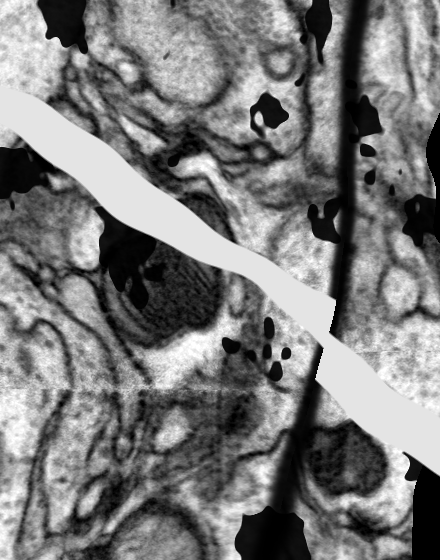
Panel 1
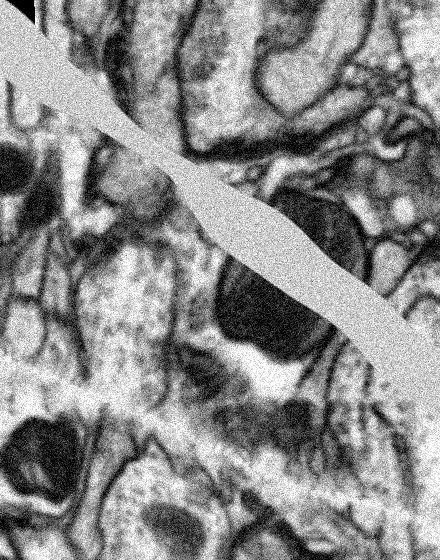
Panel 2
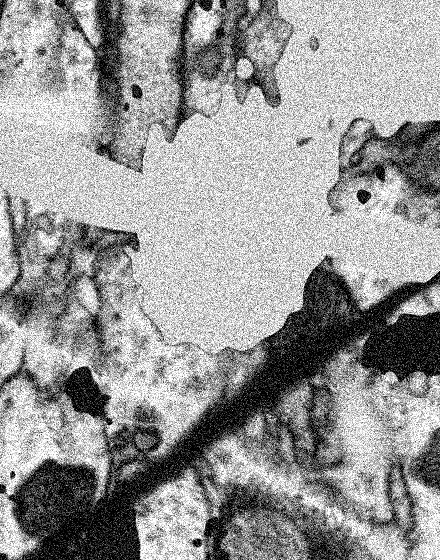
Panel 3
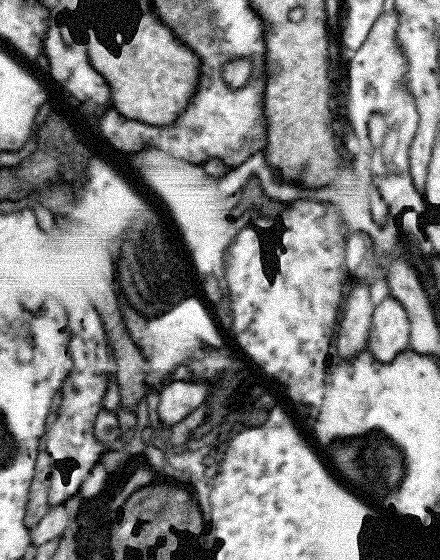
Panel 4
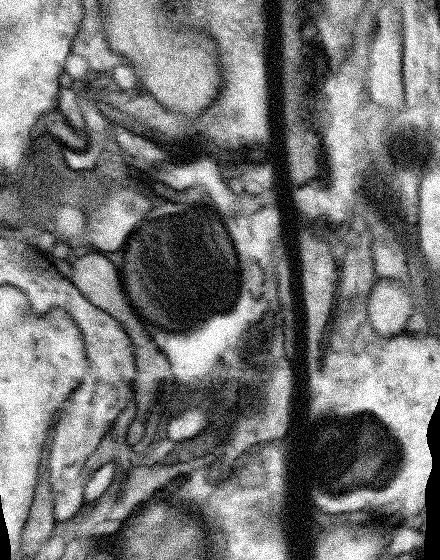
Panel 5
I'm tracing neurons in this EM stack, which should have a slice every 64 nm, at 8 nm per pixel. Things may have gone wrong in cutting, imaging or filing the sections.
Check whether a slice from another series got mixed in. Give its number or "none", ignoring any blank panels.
none

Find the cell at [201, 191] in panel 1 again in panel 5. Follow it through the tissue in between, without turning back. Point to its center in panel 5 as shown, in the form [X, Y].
[191, 195]

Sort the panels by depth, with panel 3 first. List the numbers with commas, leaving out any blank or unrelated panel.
3, 4, 1, 5, 2

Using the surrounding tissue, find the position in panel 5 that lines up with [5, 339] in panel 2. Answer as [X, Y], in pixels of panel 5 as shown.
[411, 315]

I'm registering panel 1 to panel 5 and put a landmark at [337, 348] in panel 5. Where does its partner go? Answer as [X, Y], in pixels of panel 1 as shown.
[351, 325]

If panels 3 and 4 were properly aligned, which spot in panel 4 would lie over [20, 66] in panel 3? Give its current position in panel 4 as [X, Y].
[430, 74]

